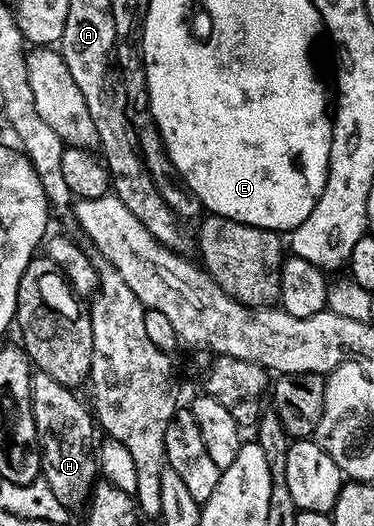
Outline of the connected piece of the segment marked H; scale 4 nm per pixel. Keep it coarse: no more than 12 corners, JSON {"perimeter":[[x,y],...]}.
{"perimeter":[[33,370],[30,405],[42,478],[66,508],[98,479],[94,415]]}

